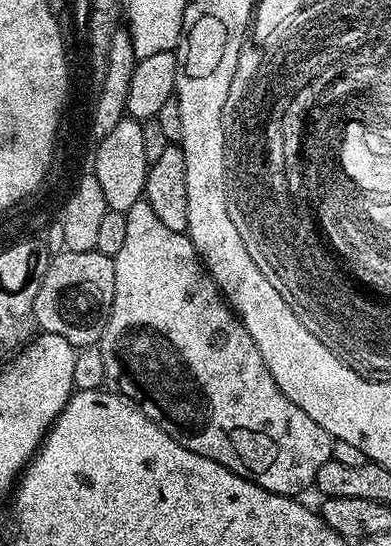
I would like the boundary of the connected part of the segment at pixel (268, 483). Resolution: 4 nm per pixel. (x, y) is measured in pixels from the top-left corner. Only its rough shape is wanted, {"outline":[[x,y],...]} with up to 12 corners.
{"outline":[[124,213],[107,383],[299,497],[332,435],[274,382],[188,233]]}

